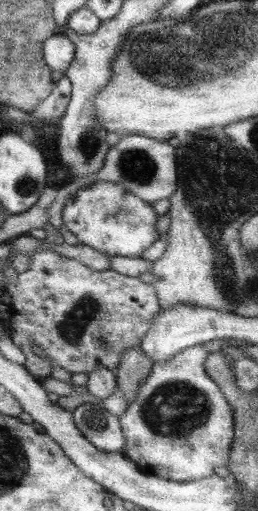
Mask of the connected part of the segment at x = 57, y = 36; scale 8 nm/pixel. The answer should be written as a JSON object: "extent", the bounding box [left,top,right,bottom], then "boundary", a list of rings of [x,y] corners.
{"extent":[42,33,74,73],"boundary":[[[55,33],[45,39],[42,54],[47,68],[66,73],[74,56],[74,43],[63,33]]]}

